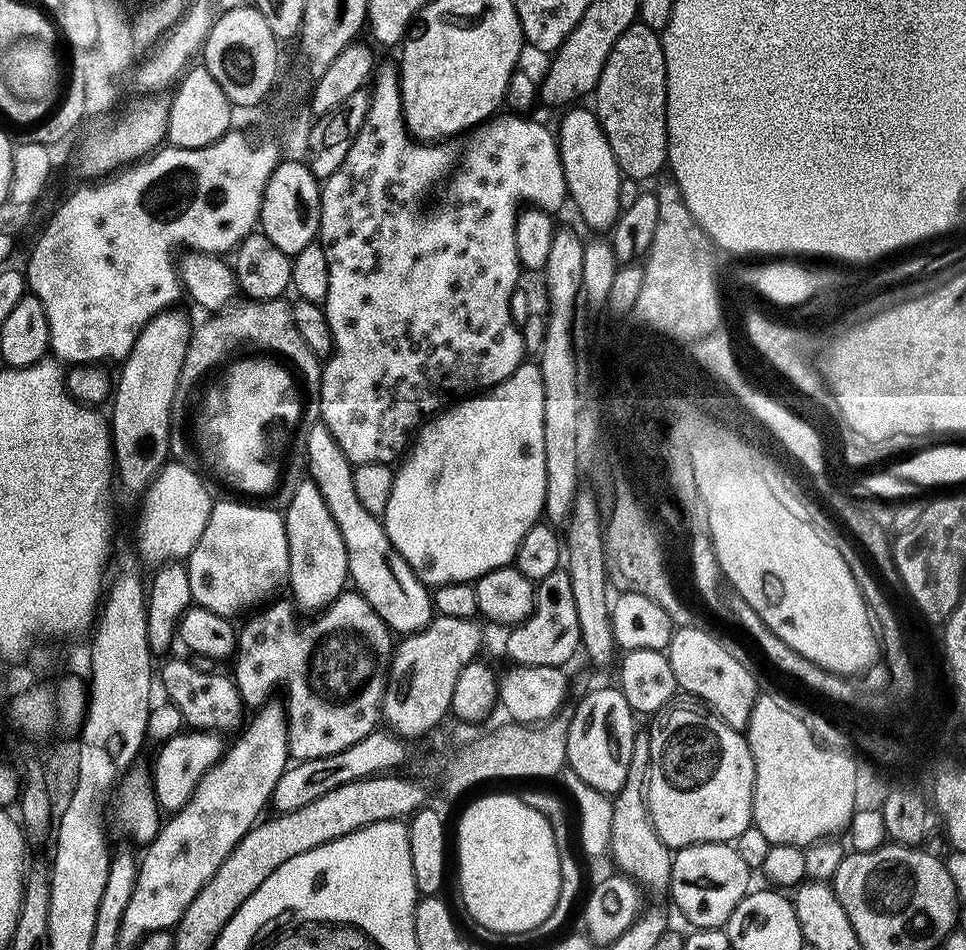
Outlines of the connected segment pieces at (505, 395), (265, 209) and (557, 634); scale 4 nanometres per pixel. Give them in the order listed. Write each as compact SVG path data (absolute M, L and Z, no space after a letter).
M525 362L510 379L499 384L491 392L476 394L461 400L458 404L453 404L447 412L441 412L420 429L415 437L414 447L407 453L406 459L396 472L394 494L390 494L390 506L386 506L382 521L390 542L413 568L414 574L424 585L437 589L445 588L448 584L472 584L494 570L509 567L515 561L518 550L522 546L522 538L530 534L535 524L541 523L547 506L546 442L550 439L550 433L544 421L547 405L543 374L535 363Z
M285 159L274 170L262 198L259 227L282 250L282 254L295 258L306 246L317 243L322 222L321 181L317 180L307 163Z
M567 571L550 574L550 578L539 581L536 590L536 609L524 624L515 625L508 636L508 656L513 665L522 668L546 666L564 668L577 659L581 651L578 606L574 600L574 586Z

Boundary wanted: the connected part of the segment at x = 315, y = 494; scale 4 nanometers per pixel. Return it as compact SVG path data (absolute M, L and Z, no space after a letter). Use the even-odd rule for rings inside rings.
M305 482L292 496L288 512L284 516L290 546L290 570L288 580L292 584L292 596L297 609L319 614L329 608L338 597L345 595L349 587L346 542L326 500L318 486Z

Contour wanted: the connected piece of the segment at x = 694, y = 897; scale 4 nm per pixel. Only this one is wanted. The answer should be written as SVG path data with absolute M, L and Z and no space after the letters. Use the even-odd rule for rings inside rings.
M695 844L679 849L672 862L670 893L693 929L727 929L734 910L750 894L753 869L738 858L732 844ZM749 887L749 888L748 888Z

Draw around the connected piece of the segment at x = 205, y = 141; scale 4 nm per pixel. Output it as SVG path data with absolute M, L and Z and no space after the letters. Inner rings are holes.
M193 67L179 81L172 97L167 143L173 148L186 150L205 148L211 144L217 144L234 128L232 124L234 109L232 103L226 98L226 94L222 94L222 86L214 82L214 74L210 74L207 68L196 67Z

